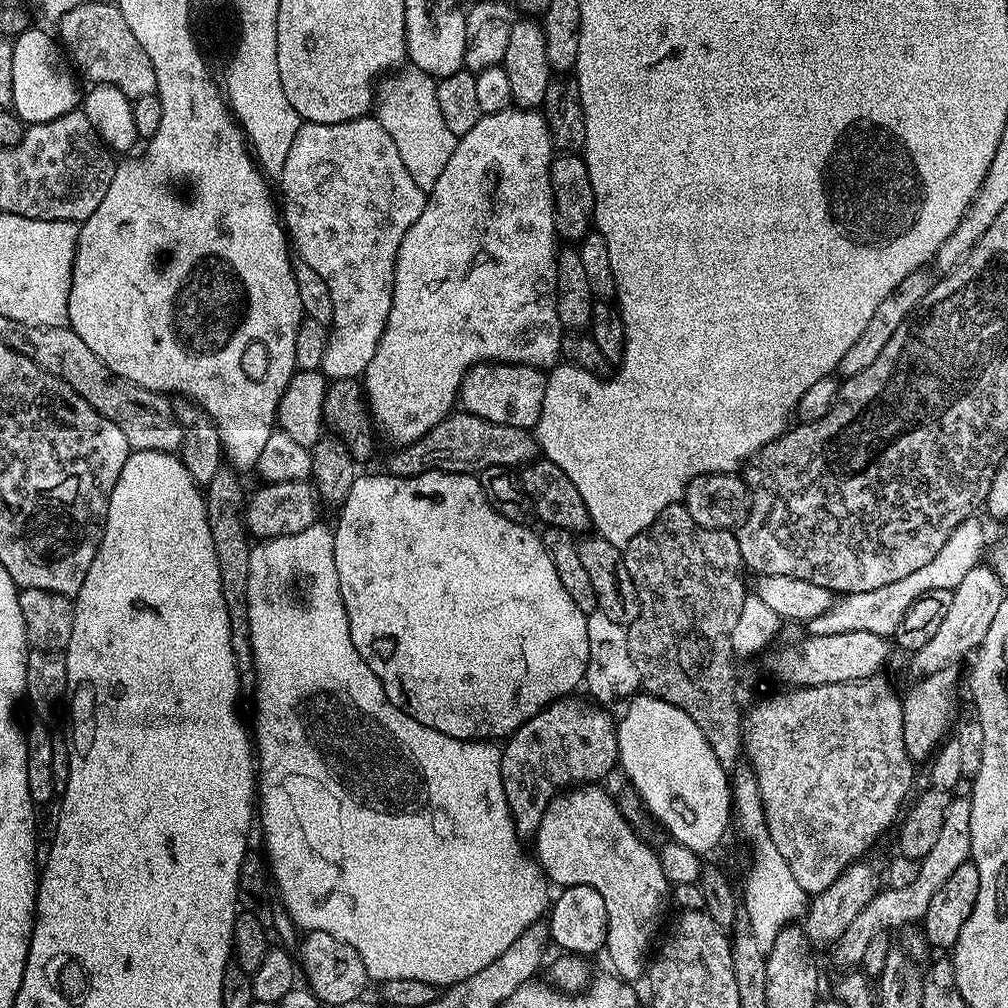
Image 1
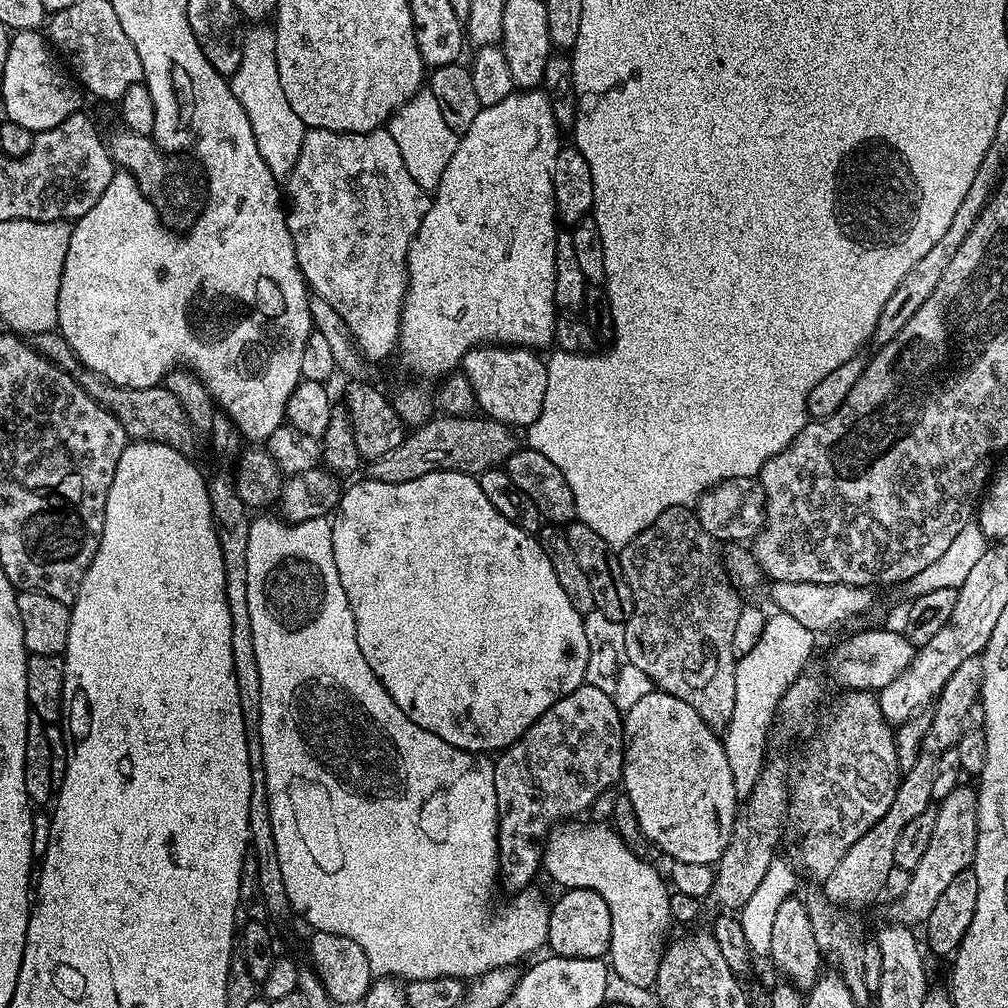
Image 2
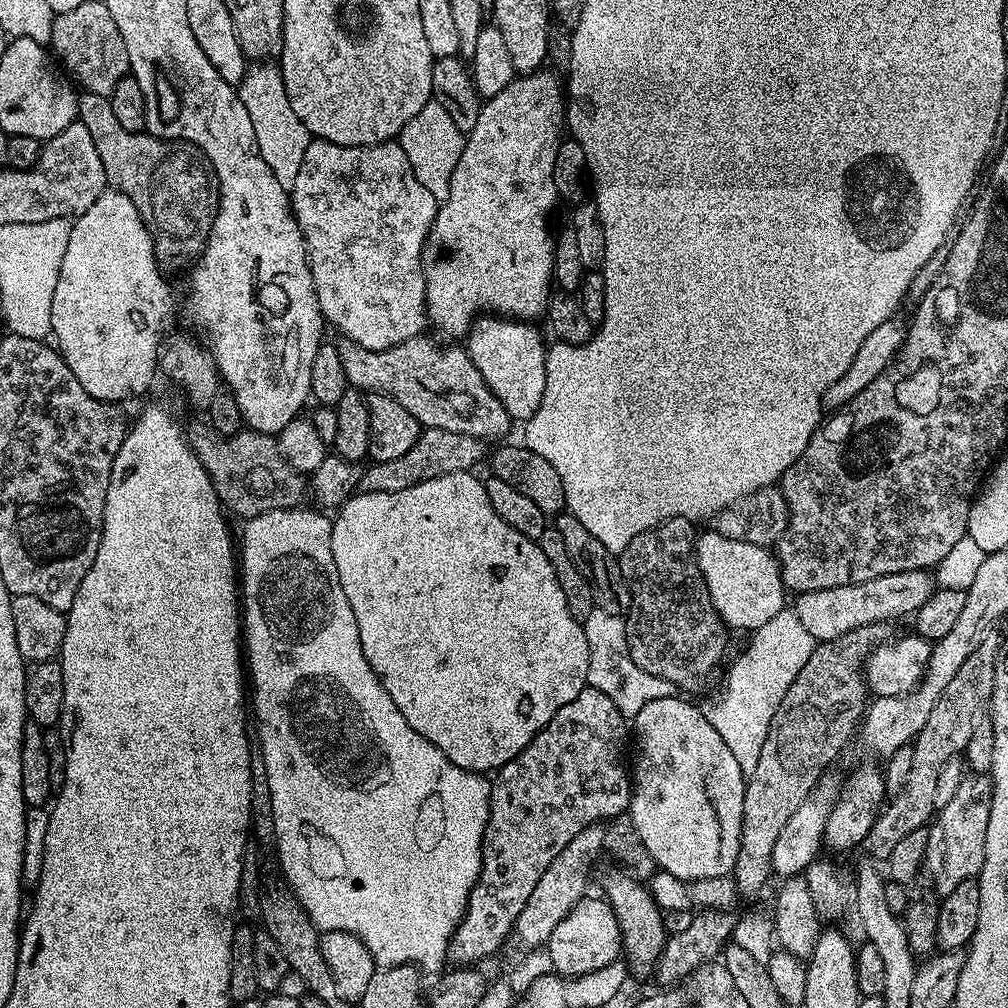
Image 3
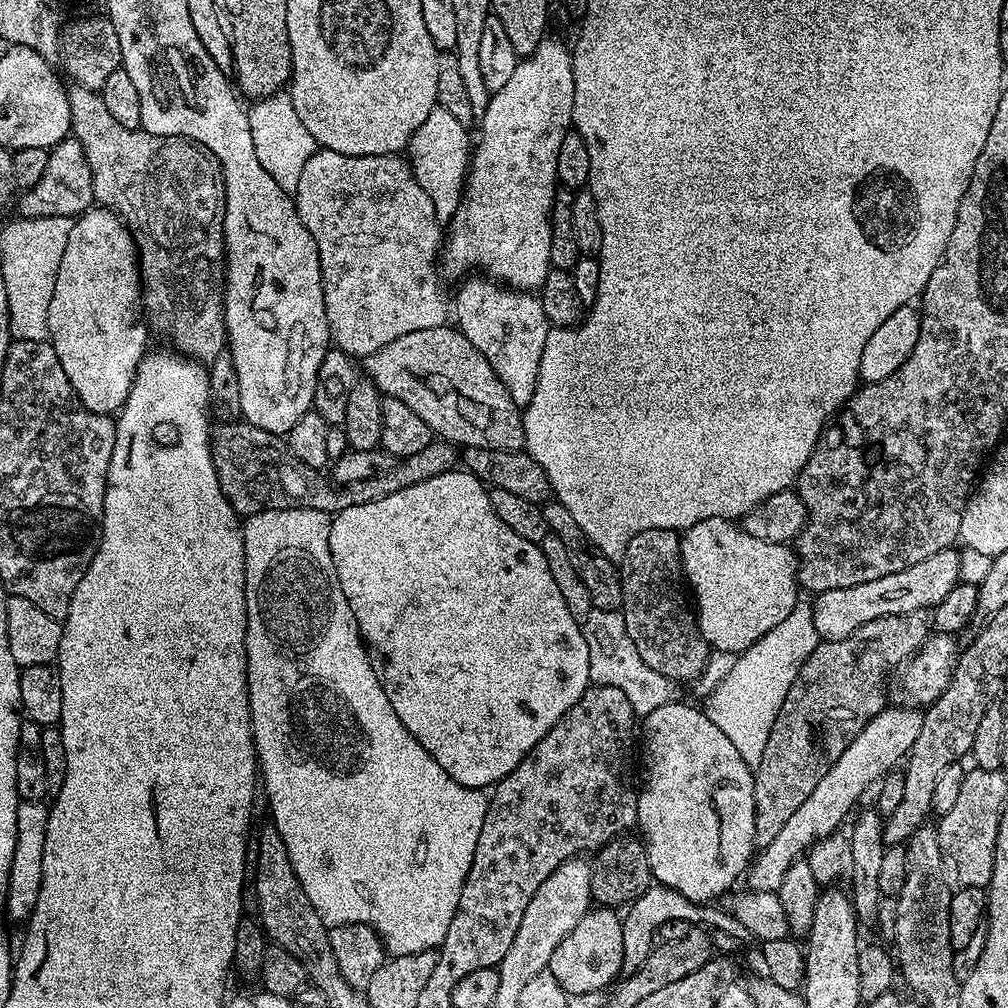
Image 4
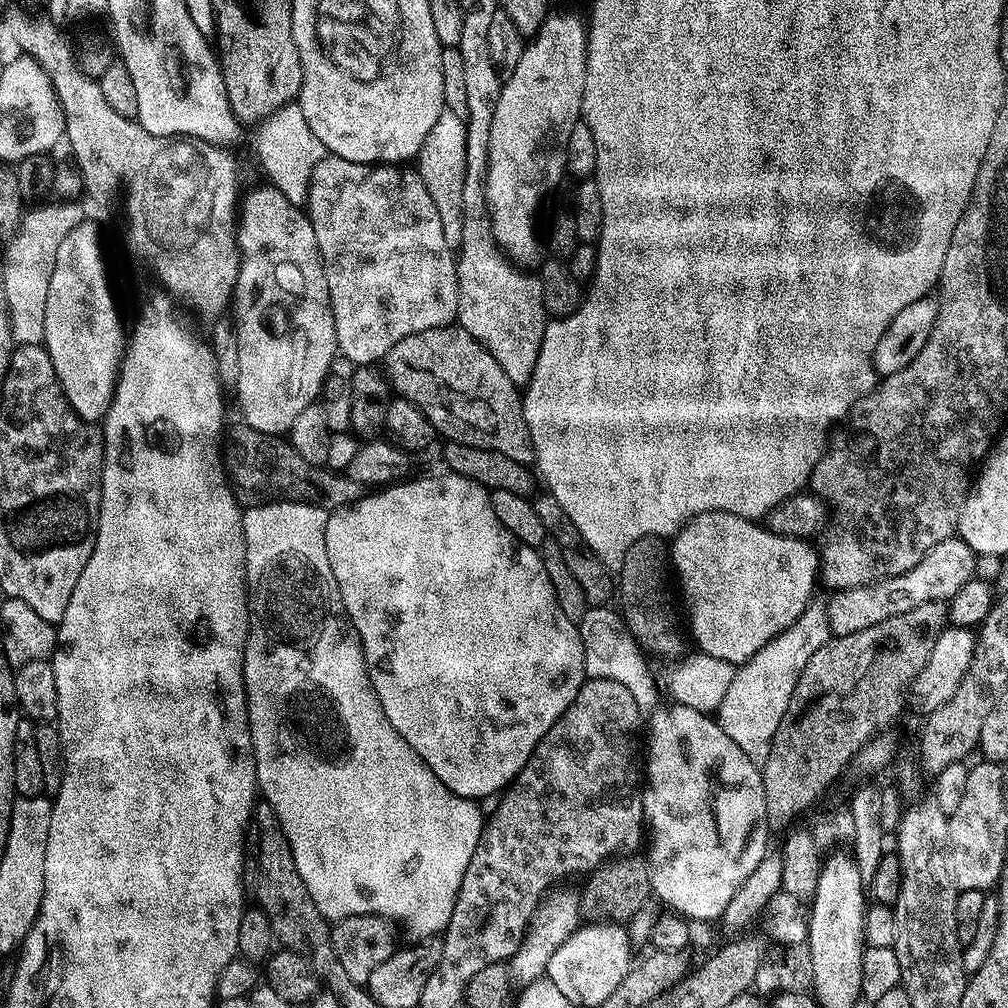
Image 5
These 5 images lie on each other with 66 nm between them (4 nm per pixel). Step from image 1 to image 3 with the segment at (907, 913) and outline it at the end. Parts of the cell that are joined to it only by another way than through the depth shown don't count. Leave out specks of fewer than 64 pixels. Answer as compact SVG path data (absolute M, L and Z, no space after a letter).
M969 771L962 778L962 786L954 798L946 802L935 813L928 828L928 841L924 855L926 876L936 887L935 895L944 897L958 886L958 882L975 880L980 875L986 858L986 826L990 823L990 802L992 801L991 775Z

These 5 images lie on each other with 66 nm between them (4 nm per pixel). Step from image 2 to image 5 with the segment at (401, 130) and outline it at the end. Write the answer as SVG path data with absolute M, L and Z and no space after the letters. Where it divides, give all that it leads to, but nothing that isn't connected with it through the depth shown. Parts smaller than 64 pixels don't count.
M445 111L438 118L438 122L434 122L434 126L430 132L426 134L426 142L422 146L418 157L418 171L422 182L426 186L426 190L430 190L430 198L434 198L434 206L438 206L441 211L442 230L446 234L446 242L451 245L457 243L460 231L462 230L462 222L464 221L463 211L448 212L448 208L459 209L462 205L462 186L466 186L466 120L465 117Z

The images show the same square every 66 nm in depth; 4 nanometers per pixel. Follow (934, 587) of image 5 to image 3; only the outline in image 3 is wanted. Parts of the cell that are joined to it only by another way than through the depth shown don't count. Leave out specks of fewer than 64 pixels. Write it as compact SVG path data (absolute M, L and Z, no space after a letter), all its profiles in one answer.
M910 570L898 574L886 574L870 578L866 582L830 586L830 590L810 590L795 597L795 614L816 642L837 640L842 634L850 634L858 626L893 622L899 616L911 617L932 597L934 580L927 571Z

